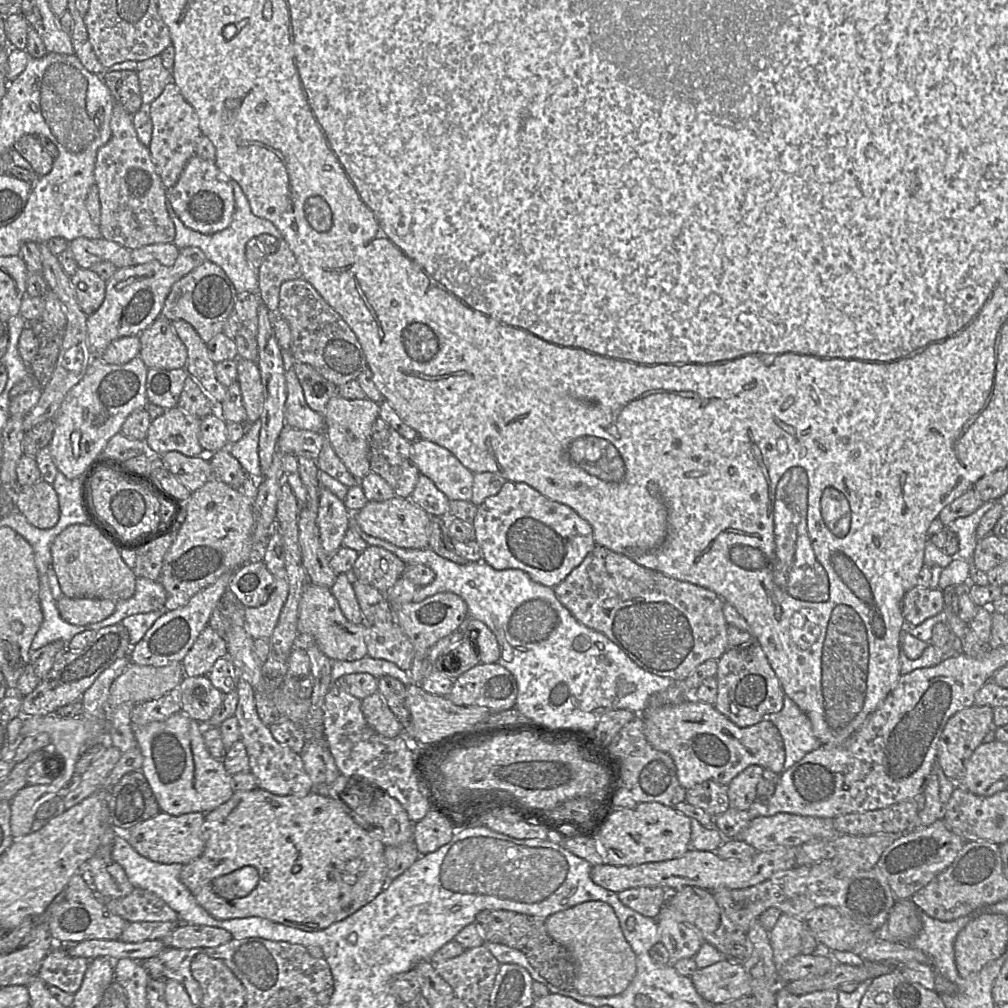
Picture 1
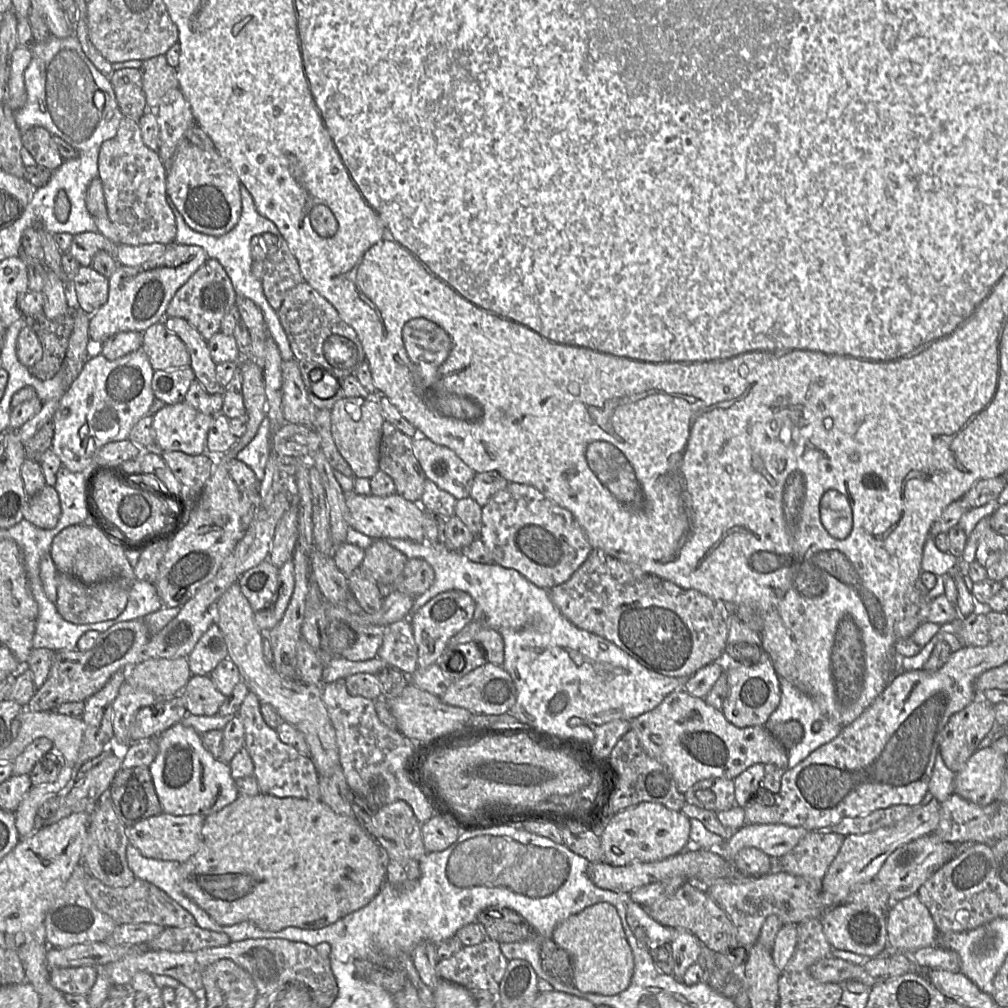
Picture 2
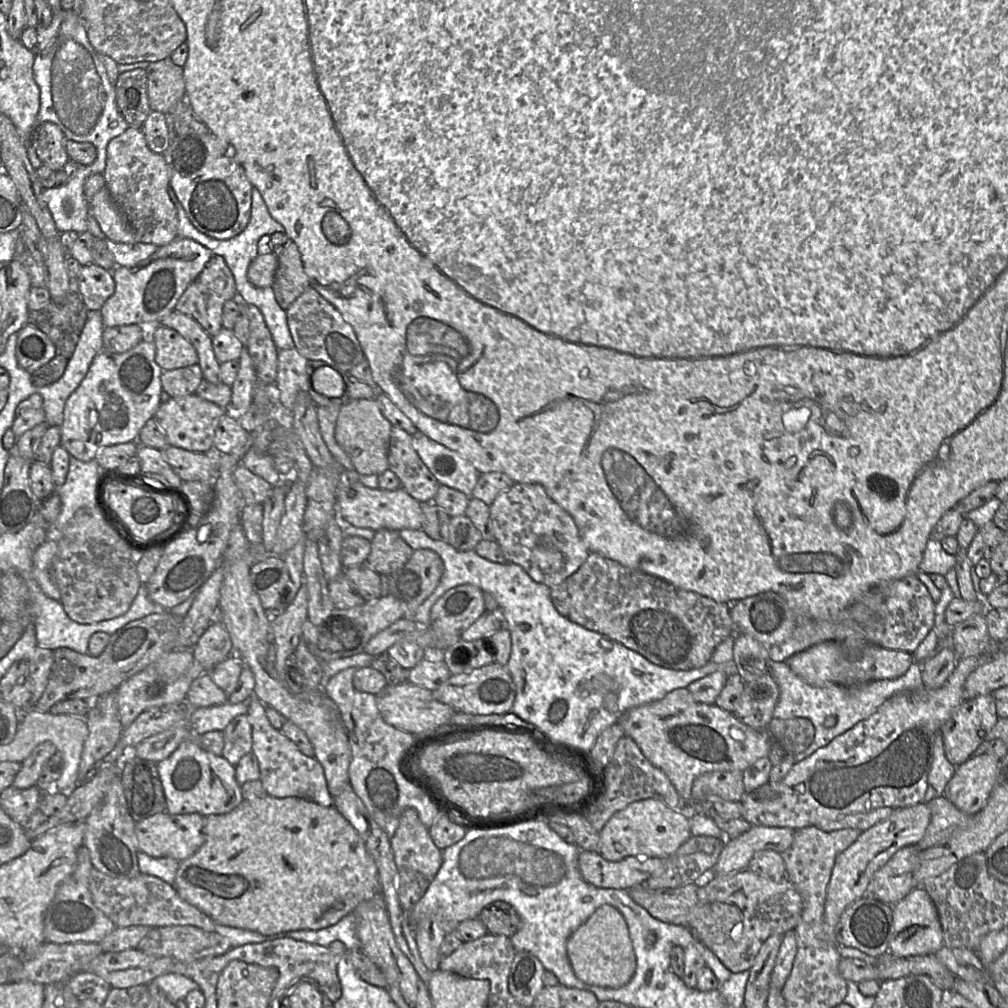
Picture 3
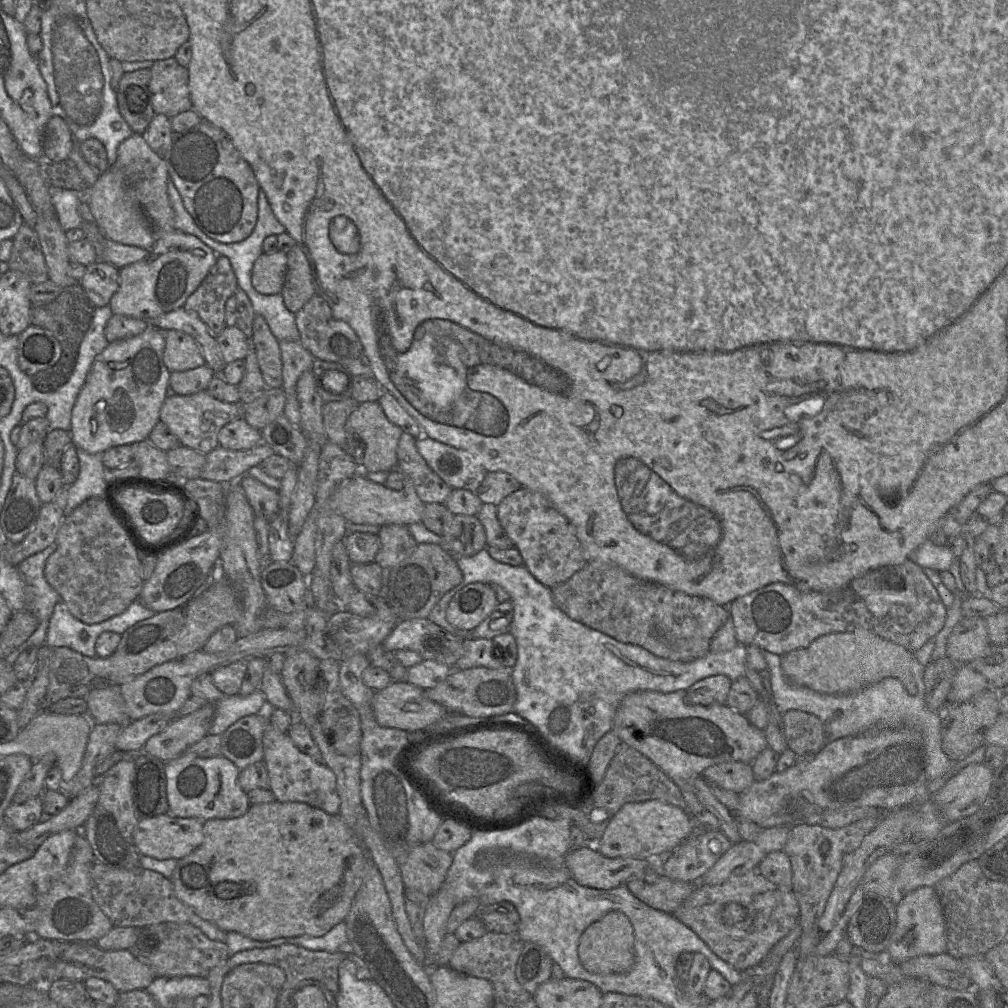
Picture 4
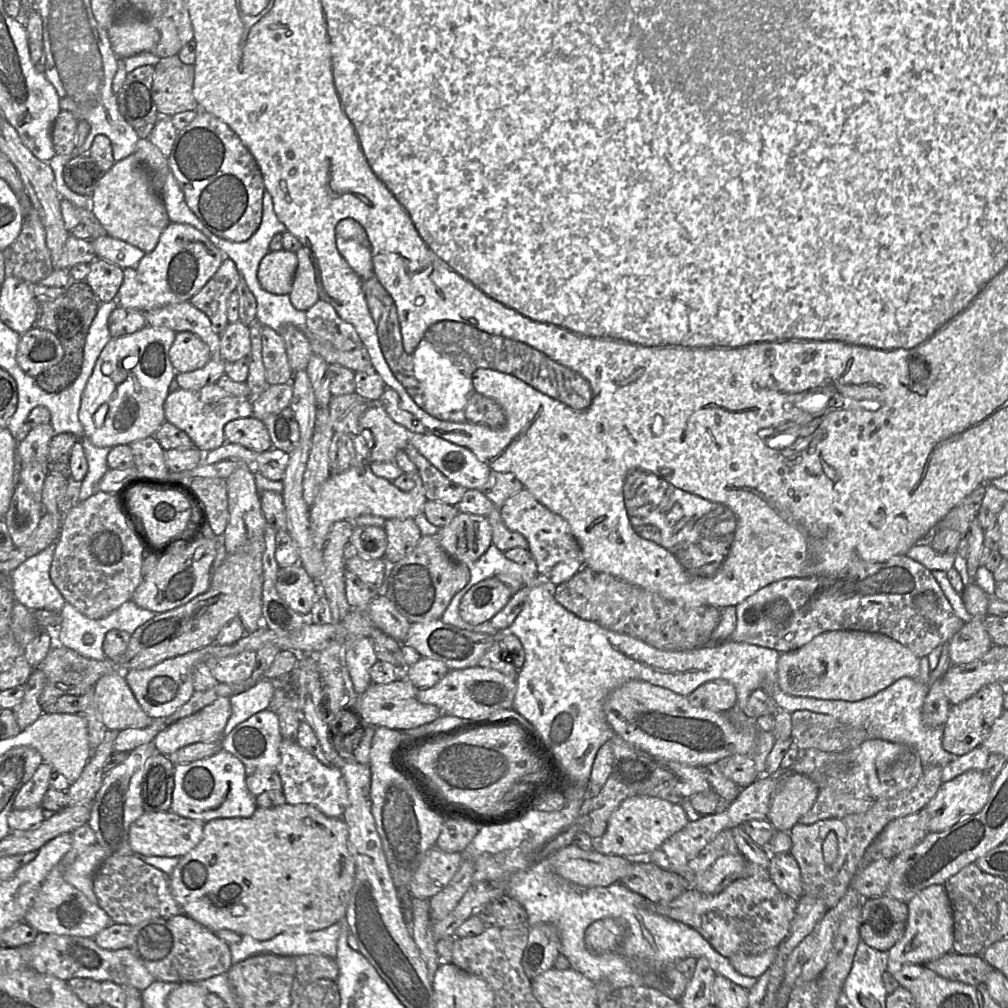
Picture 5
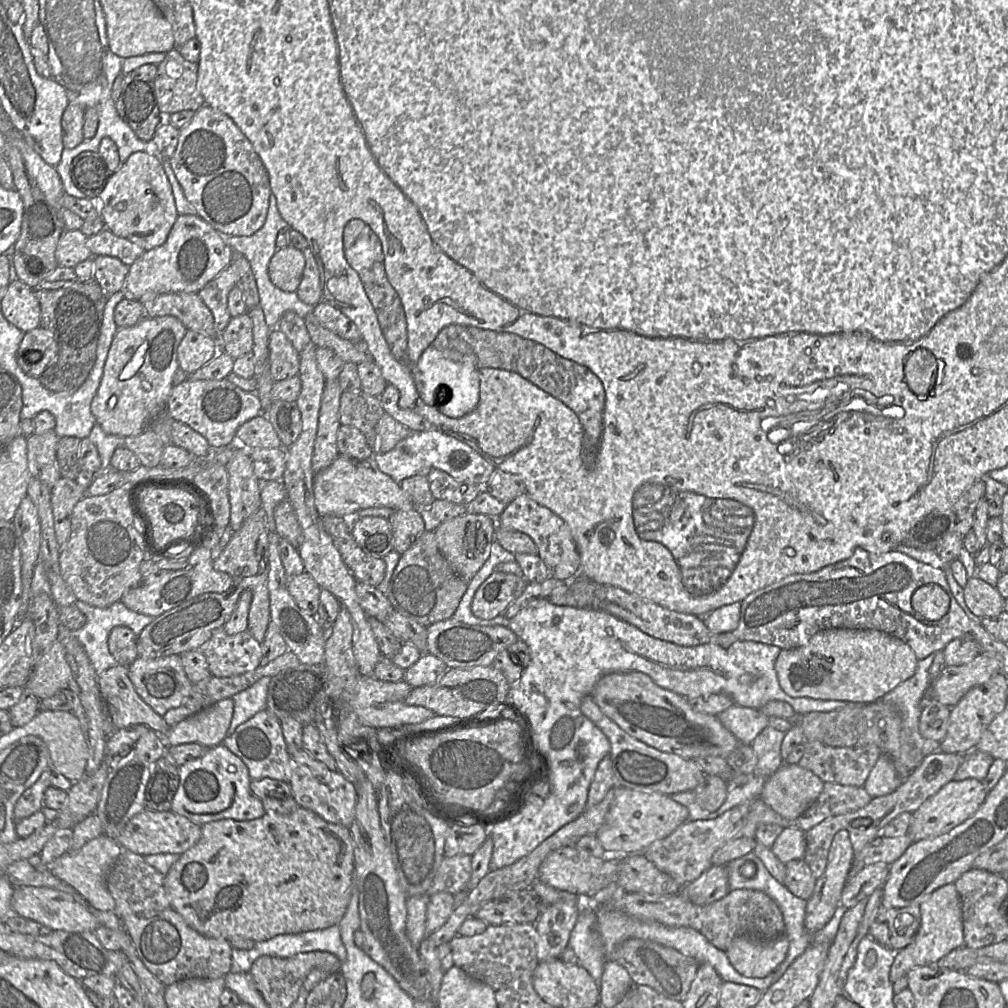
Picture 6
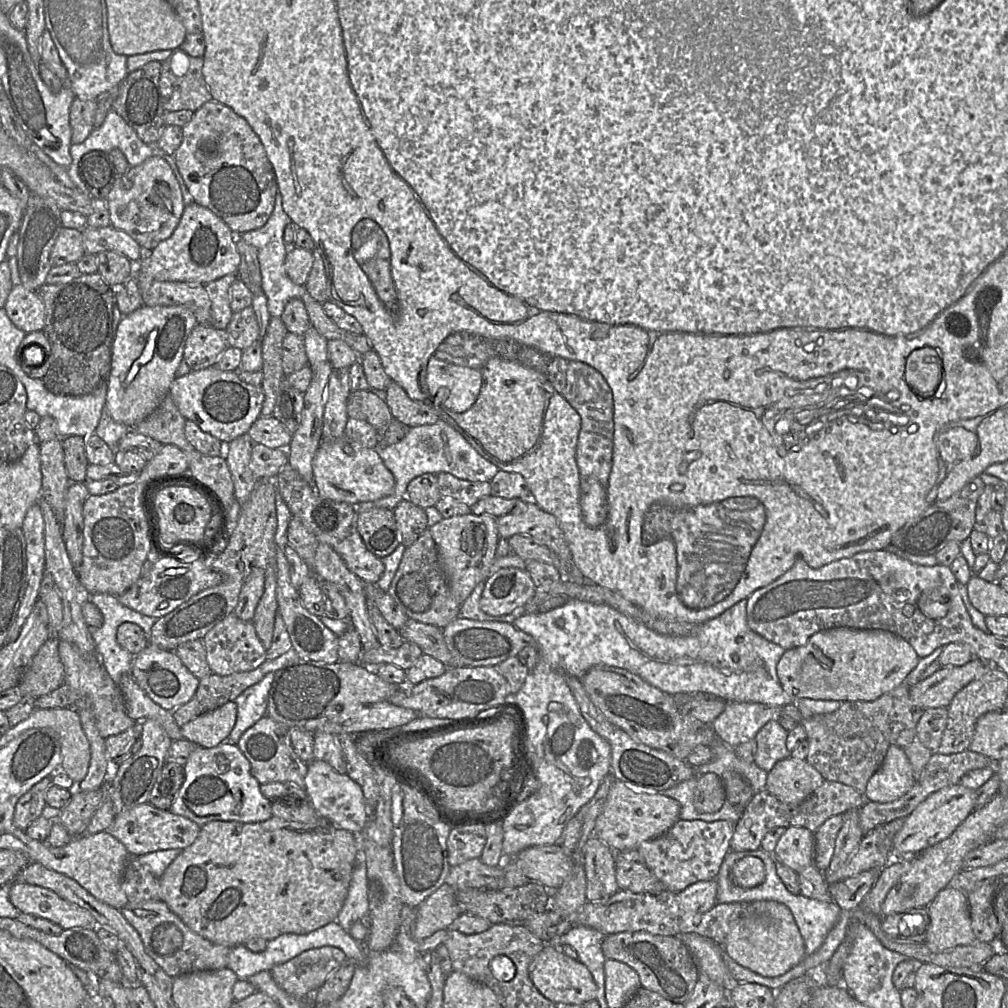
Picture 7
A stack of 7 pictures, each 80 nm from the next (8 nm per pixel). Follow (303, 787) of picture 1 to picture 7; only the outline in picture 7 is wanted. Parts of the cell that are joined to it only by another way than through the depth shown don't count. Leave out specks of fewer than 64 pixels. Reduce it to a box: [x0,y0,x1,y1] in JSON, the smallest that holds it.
[305,759,370,835]

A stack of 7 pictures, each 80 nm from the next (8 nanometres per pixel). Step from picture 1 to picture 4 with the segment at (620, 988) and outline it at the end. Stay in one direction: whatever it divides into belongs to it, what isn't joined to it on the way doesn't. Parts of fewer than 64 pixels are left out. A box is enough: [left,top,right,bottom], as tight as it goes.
[578,911,635,974]

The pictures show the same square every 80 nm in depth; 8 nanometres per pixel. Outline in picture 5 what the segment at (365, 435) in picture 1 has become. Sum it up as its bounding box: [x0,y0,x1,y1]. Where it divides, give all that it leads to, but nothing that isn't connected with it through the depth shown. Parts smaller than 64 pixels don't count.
[359,403,413,462]

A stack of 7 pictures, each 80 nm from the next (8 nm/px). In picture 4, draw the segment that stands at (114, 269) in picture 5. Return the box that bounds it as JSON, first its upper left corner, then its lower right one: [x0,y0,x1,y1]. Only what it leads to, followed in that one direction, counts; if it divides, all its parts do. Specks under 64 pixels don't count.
[78,260,119,308]

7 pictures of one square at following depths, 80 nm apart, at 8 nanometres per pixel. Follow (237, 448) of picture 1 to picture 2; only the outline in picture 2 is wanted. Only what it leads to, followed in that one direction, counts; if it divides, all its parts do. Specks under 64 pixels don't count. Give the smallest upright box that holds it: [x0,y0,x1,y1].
[235,417,271,481]

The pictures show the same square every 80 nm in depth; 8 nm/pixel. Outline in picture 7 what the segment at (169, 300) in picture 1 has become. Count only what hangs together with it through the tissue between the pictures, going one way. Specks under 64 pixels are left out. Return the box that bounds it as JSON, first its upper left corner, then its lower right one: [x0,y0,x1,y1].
[205,274,237,331]

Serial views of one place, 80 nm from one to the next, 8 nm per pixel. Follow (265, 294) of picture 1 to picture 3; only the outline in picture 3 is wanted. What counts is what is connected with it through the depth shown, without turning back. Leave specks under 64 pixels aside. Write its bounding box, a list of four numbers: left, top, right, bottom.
[271,239,310,311]

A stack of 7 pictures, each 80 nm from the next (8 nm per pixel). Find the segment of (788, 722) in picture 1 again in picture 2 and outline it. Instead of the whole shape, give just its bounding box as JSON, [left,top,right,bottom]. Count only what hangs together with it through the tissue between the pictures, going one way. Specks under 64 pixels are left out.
[768,678,842,768]

